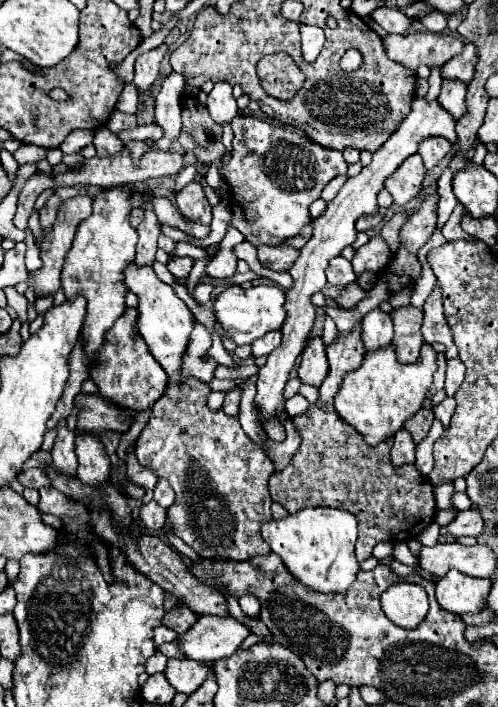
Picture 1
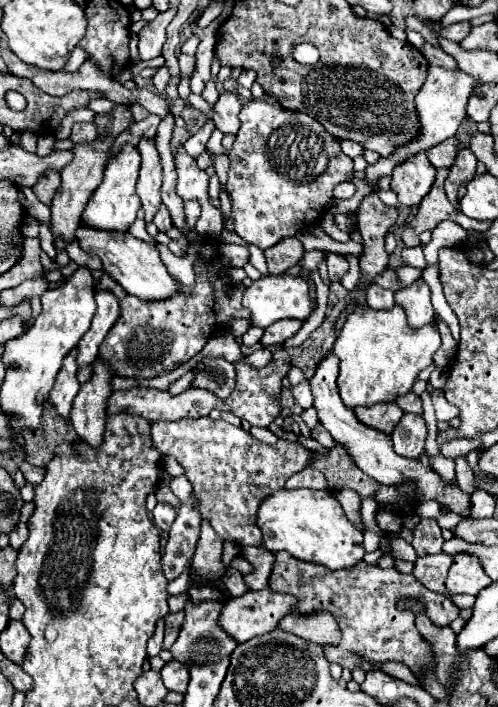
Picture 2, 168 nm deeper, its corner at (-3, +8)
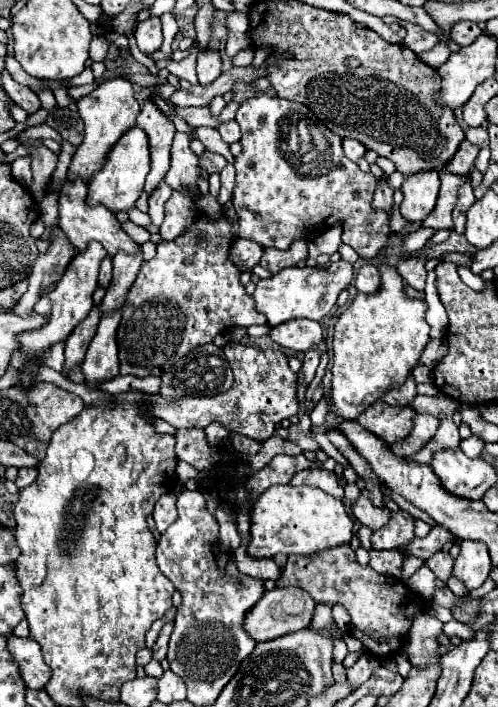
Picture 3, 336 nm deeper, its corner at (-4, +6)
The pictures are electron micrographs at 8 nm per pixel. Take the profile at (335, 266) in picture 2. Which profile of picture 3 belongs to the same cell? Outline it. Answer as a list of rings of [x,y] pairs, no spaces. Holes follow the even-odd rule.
[[[345,260],[333,262],[333,269],[329,270],[319,266],[315,268],[291,266],[273,274],[267,280],[259,280],[253,298],[257,302],[257,310],[261,310],[267,316],[267,322],[271,326],[277,326],[293,318],[309,318],[319,322],[331,312],[337,296],[341,294],[341,290],[345,290],[351,284],[351,280],[353,280],[353,266]]]

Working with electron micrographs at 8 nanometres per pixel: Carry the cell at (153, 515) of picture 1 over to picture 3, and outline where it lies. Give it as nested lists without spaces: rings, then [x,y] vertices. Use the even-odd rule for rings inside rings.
[[[173,492],[163,494],[157,500],[157,504],[153,508],[153,520],[155,520],[155,528],[159,532],[165,532],[167,526],[177,520],[177,506],[175,506],[175,502],[177,502],[177,498],[175,498]]]

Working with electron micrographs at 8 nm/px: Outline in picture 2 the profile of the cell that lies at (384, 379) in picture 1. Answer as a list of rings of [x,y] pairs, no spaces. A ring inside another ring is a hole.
[[[396,304],[388,312],[360,308],[352,312],[334,344],[340,358],[338,390],[346,406],[374,406],[378,402],[394,402],[396,396],[406,396],[422,368],[434,362],[434,354],[442,340],[434,324],[420,330],[410,330],[404,310]]]

